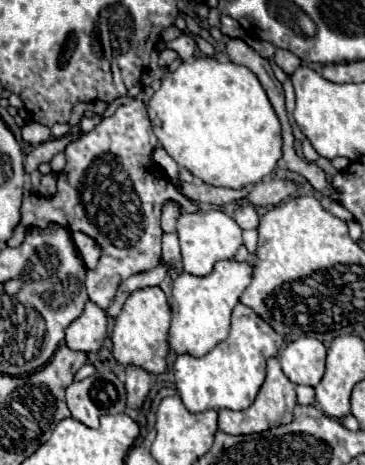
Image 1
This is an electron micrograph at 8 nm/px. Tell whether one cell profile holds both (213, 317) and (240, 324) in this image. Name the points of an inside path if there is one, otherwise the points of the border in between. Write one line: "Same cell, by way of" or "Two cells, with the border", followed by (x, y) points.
Two cells, with the border (177, 356), (183, 354), (190, 354), (194, 357), (205, 356), (219, 342), (225, 341), (230, 332), (233, 308), (240, 303)

